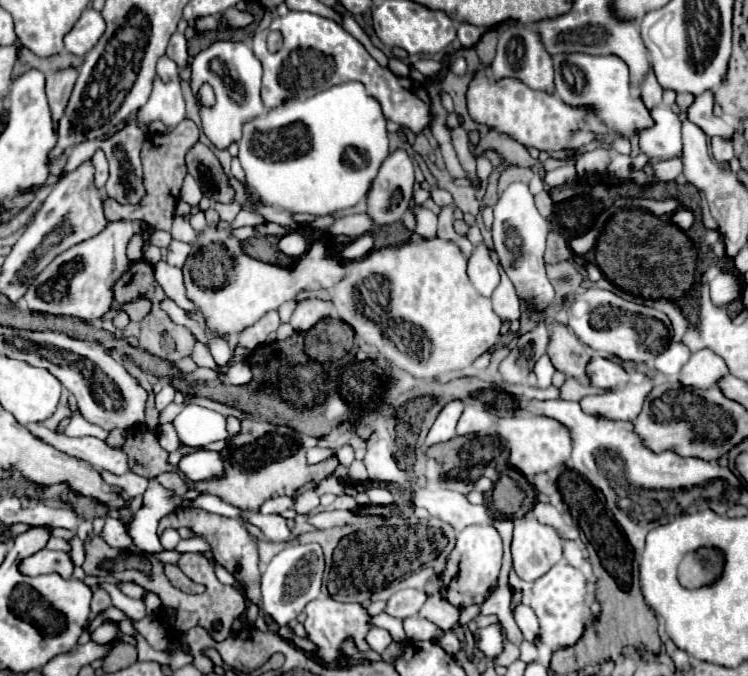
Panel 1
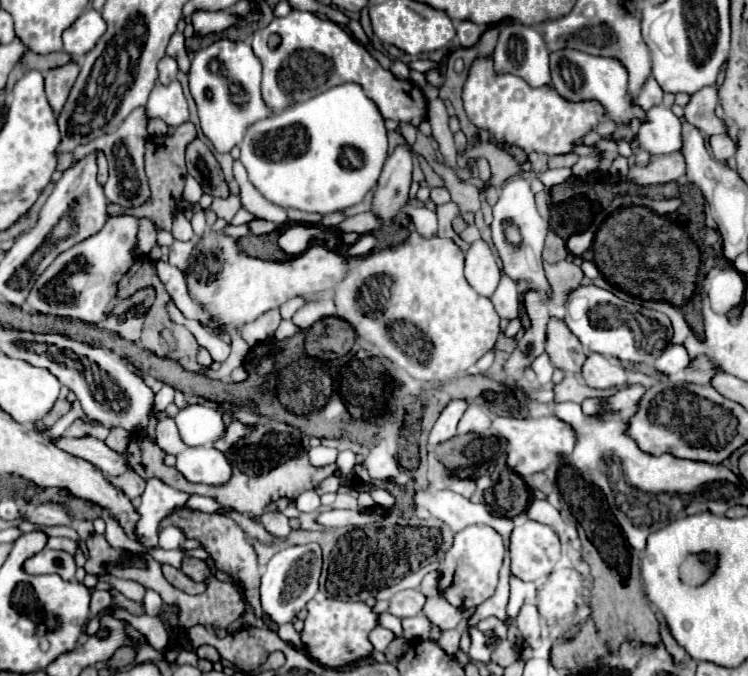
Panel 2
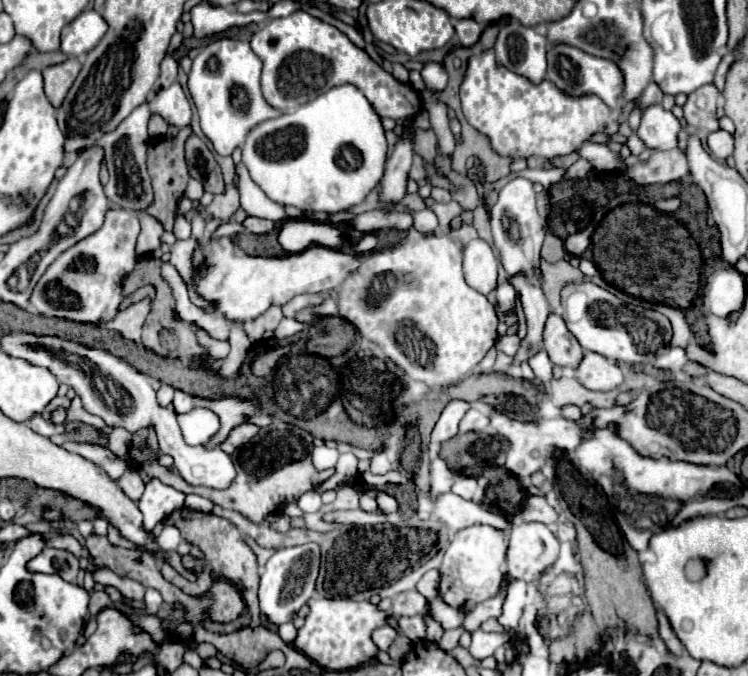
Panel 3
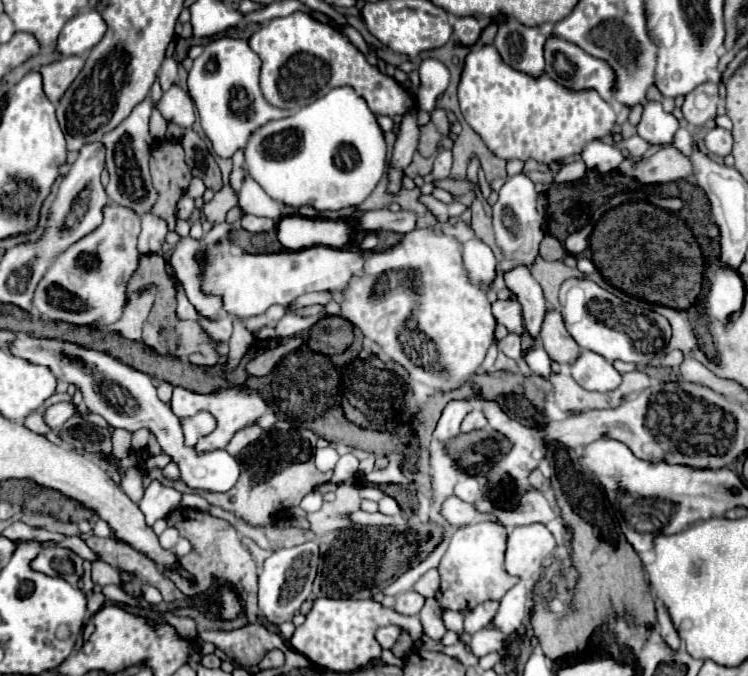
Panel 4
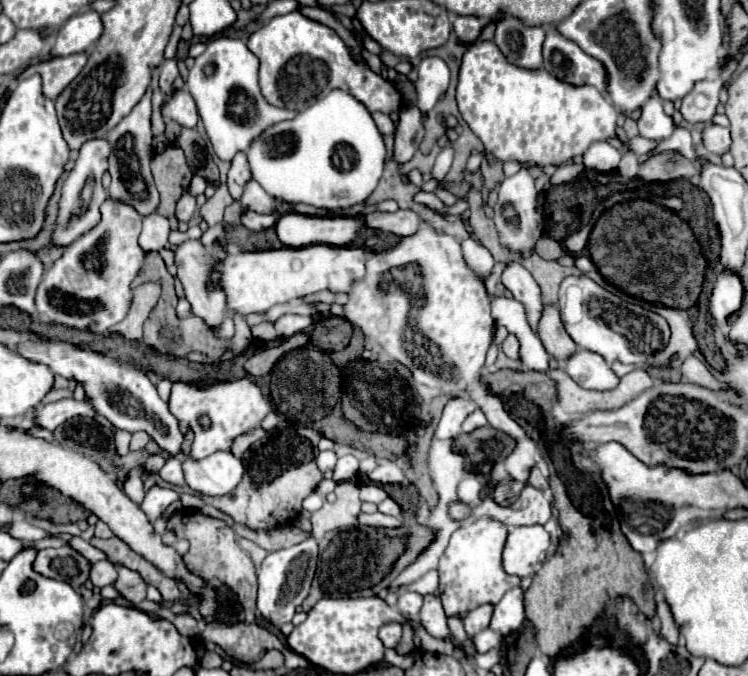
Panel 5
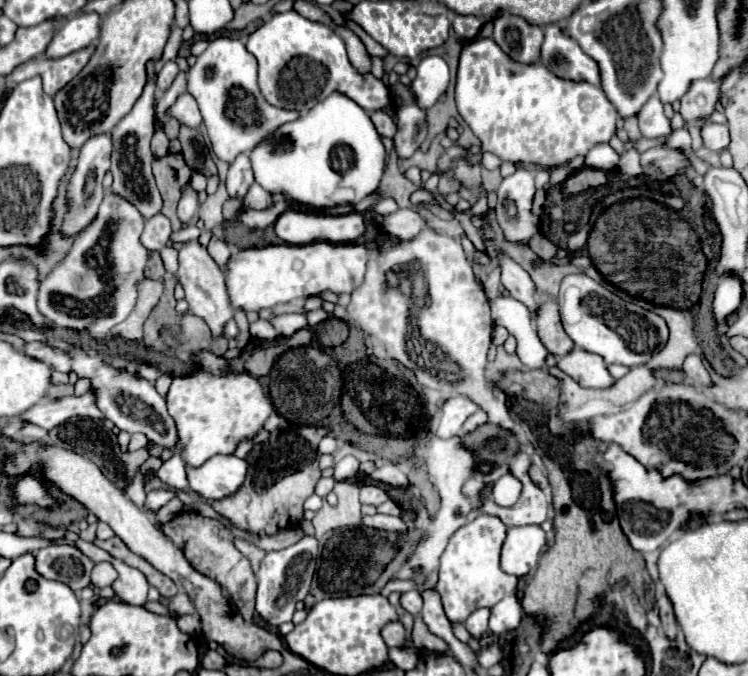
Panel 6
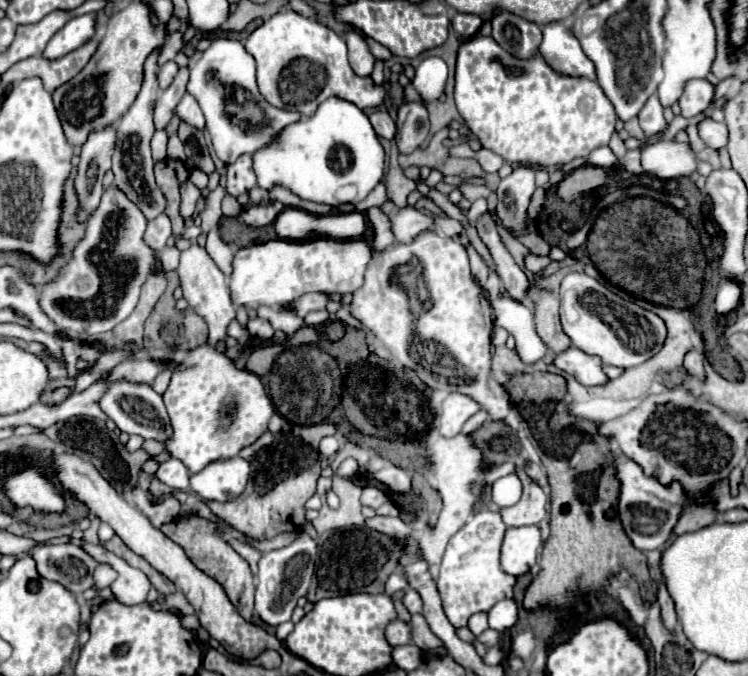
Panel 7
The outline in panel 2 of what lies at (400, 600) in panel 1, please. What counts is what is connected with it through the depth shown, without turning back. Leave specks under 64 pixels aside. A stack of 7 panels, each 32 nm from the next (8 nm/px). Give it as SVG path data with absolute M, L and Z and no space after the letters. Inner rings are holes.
M402 590L392 596L388 612L398 618L416 616L422 612L422 606L426 602L426 596L420 590Z

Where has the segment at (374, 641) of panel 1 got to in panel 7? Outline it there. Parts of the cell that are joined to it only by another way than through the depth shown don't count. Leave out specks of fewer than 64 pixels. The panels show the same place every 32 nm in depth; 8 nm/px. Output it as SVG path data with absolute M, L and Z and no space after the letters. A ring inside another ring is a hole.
M394 620L392 624L386 626L384 636L390 646L404 646L404 644L410 644L412 640L412 628L410 624L404 624L402 620Z

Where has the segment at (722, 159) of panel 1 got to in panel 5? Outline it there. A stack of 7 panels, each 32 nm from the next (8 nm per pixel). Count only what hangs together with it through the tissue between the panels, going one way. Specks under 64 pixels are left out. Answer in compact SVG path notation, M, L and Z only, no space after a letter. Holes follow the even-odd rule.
M712 124L712 128L704 128L704 146L722 156L724 152L730 150L730 144L732 144L732 138L730 138L730 130L724 128L724 126L718 126L718 124Z

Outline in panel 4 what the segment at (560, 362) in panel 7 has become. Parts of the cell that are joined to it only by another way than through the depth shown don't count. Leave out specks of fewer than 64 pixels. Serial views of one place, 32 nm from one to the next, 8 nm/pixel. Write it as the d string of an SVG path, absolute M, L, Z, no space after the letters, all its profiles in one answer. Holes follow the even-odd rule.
M582 350L580 360L576 360L576 364L570 364L570 372L574 380L586 390L608 392L618 388L622 382L622 374L612 368L612 362L590 350Z

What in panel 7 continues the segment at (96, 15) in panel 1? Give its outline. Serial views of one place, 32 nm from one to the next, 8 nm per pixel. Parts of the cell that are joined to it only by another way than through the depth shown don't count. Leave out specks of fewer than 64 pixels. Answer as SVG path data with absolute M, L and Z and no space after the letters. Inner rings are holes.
M84 14L84 16L72 16L48 42L44 56L50 60L62 58L68 52L84 46L96 36L96 14Z

